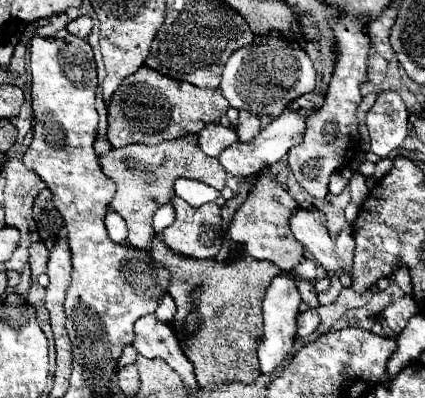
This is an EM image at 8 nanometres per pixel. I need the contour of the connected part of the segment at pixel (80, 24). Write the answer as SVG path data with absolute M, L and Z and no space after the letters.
M80 16L80 18L72 20L72 22L68 22L66 30L70 34L78 36L78 38L86 38L90 34L90 30L92 30L92 18L90 16Z

